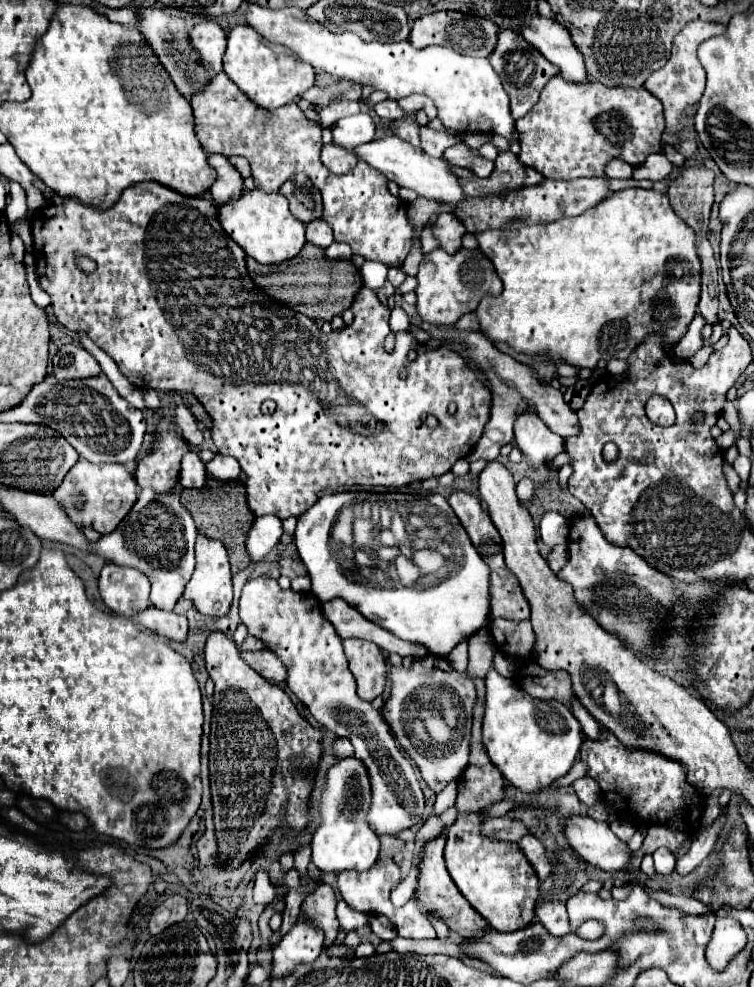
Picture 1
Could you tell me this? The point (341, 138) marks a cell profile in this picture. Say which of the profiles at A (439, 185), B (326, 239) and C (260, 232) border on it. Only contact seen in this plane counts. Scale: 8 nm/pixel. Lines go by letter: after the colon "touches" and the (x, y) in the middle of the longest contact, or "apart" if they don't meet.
A: touches (363, 143)
B: apart
C: apart

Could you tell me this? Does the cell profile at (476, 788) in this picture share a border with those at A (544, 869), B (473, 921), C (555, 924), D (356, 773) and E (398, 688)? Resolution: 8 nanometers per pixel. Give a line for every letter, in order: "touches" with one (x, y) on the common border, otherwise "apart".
A: touches (529, 861)
B: touches (459, 889)
C: touches (534, 911)
D: apart
E: touches (470, 740)

